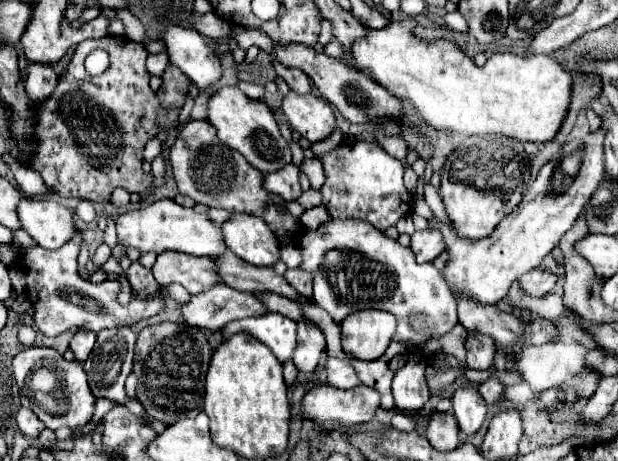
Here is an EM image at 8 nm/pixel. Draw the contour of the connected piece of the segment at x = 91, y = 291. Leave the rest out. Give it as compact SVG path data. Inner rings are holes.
M75 236L69 244L63 244L57 250L45 250L45 248L27 248L25 250L25 276L29 284L29 298L33 300L37 312L33 316L35 326L45 336L59 336L65 330L85 328L93 332L101 332L103 328L115 328L115 326L131 326L137 320L151 318L159 314L165 308L165 290L161 288L155 296L139 298L135 290L131 288L131 302L127 306L121 306L115 302L119 282L111 280L111 290L107 292L105 284L91 284L83 280L77 272L77 254L81 236ZM83 298L91 298L99 302L99 306L85 306Z

